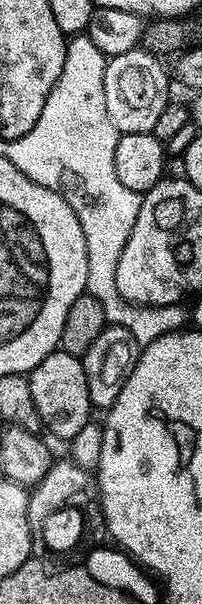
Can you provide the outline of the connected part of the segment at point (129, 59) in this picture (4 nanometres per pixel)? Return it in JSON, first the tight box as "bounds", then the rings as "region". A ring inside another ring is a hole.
{"bounds":[103,46,171,134],"region":[[[140,46],[127,50],[127,54],[108,57],[108,71],[103,78],[103,98],[107,102],[111,126],[115,126],[119,134],[152,133],[159,114],[163,114],[163,110],[171,103],[171,76],[166,69],[166,73],[161,69],[161,64],[158,57]]]}

